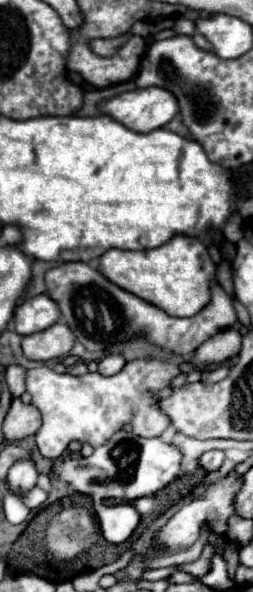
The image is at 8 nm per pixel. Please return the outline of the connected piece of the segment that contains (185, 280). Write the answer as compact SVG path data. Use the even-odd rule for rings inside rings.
M175 236L153 250L107 250L101 256L101 272L119 288L165 310L169 316L189 318L211 302L211 286L217 280L217 266L199 238Z

